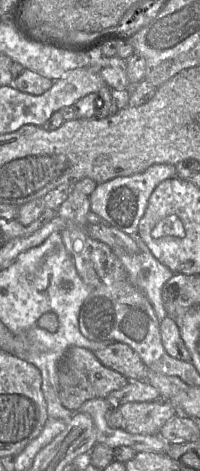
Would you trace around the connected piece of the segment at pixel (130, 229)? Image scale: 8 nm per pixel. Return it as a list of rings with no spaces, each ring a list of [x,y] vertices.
[[[155,164],[144,172],[125,177],[116,177],[96,186],[90,195],[90,211],[104,219],[104,224],[113,226],[128,235],[138,234],[148,200],[154,189],[162,181],[177,176],[176,167],[170,164]]]

